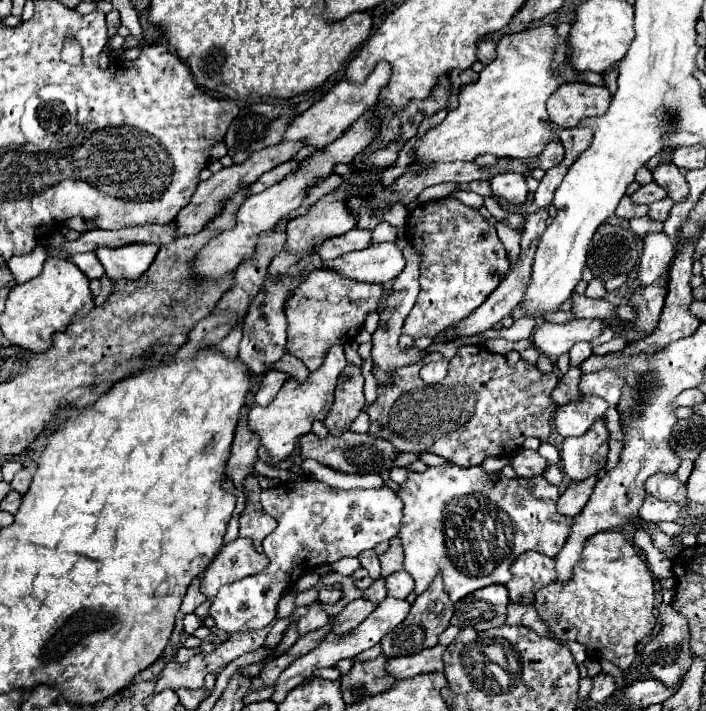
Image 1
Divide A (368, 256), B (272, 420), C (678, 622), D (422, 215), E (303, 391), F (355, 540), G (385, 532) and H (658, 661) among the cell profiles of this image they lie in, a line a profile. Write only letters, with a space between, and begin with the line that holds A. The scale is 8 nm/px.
A
B E
C H
D
F G

